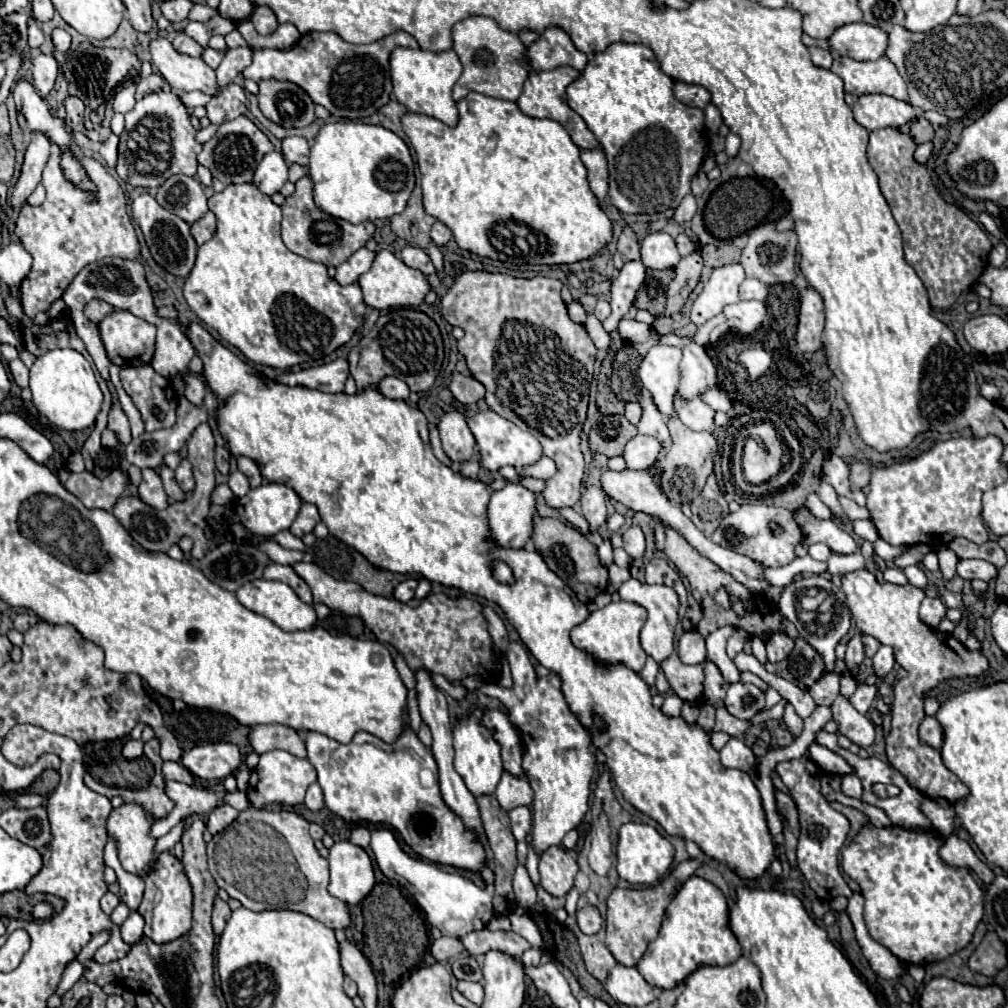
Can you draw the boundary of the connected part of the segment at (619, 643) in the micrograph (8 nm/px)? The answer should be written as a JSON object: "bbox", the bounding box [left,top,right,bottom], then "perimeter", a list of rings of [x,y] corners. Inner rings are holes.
{"bbox":[570,602,646,672],"perimeter":[[[610,602],[608,606],[594,610],[582,624],[574,626],[570,638],[574,646],[586,652],[598,664],[624,664],[626,668],[640,672],[646,662],[646,652],[640,646],[640,630],[646,622],[646,610],[634,602]]]}

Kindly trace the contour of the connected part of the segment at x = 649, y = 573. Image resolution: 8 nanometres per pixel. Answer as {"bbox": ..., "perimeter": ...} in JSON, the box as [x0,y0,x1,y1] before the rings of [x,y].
{"bbox":[646,558,687,615],"perimeter":[[[652,558],[650,564],[646,566],[646,582],[648,584],[666,584],[672,586],[679,596],[679,615],[685,615],[687,607],[687,590],[680,580],[680,576],[668,566],[666,560],[662,558]]]}

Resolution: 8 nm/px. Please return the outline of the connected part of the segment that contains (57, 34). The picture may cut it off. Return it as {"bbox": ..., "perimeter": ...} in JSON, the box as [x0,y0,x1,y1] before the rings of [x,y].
{"bbox":[52,28,70,52],"perimeter":[[[54,28],[52,32],[52,42],[56,46],[56,50],[66,52],[70,48],[70,34],[64,28]]]}

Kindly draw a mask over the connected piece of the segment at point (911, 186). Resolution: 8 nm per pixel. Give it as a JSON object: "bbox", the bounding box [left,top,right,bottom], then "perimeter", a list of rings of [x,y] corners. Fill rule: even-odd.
{"bbox":[868,128,992,308],"perimeter":[[[880,128],[870,132],[868,162],[874,168],[880,190],[902,230],[906,262],[916,270],[926,286],[932,308],[948,308],[982,276],[984,254],[988,266],[992,242],[980,224],[938,194],[926,168],[914,160],[914,150],[916,142],[912,136],[898,128]]]}

